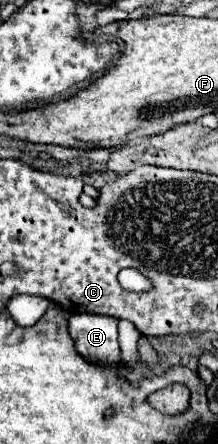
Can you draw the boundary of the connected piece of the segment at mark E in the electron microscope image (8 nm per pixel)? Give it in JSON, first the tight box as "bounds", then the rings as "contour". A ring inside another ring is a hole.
{"bounds":[68,313,120,365],"contour":[[[72,313],[68,321],[70,337],[74,349],[92,363],[98,365],[118,365],[120,347],[118,347],[118,319],[108,315],[92,313]]]}

